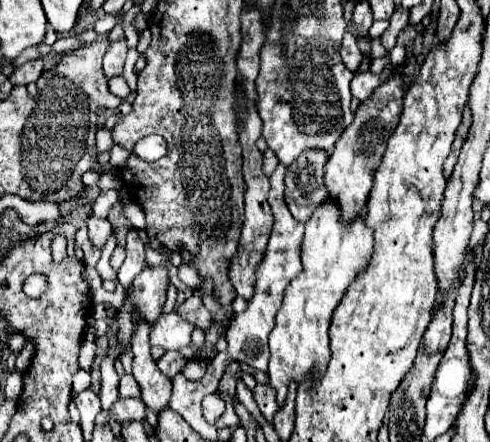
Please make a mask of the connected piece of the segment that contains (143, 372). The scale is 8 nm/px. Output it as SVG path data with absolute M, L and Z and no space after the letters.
M137 318L135 332L131 340L133 350L133 376L141 388L143 402L159 414L169 406L171 398L171 380L157 368L155 360L151 358L151 344L149 344L151 324Z

